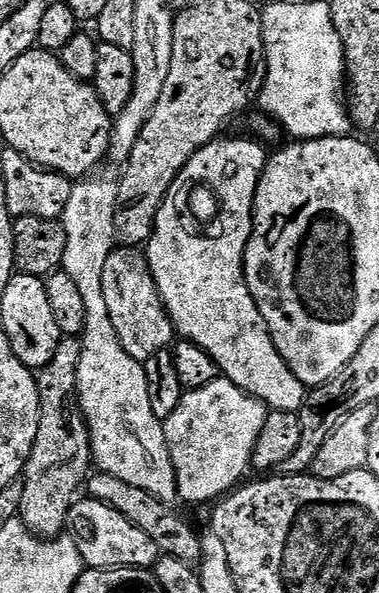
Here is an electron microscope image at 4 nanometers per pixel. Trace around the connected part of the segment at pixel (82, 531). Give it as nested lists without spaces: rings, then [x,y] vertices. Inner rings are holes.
[[[79,498],[70,507],[68,521],[69,535],[73,536],[82,555],[82,563],[87,569],[92,568],[144,568],[153,569],[160,559],[156,542],[144,534],[124,514],[116,514],[112,506],[96,502],[89,498]]]

